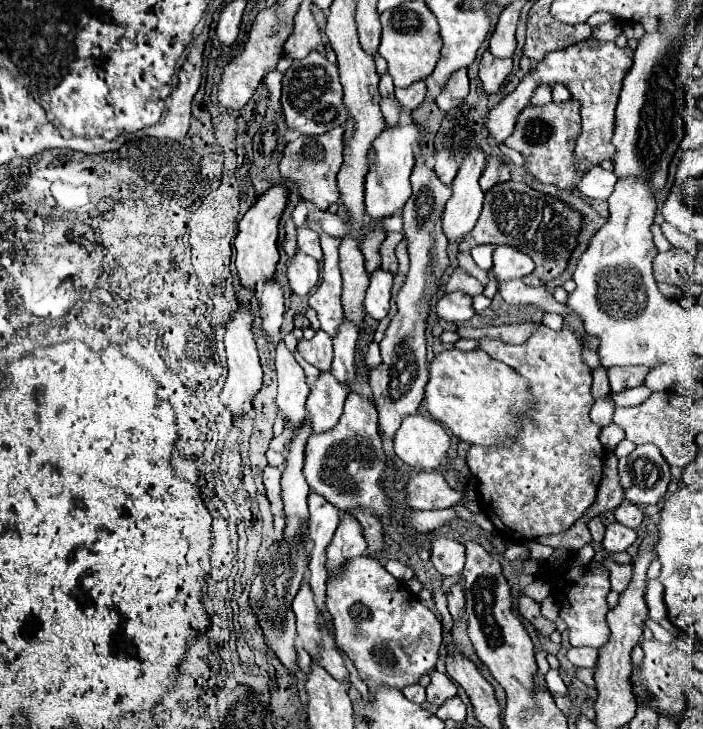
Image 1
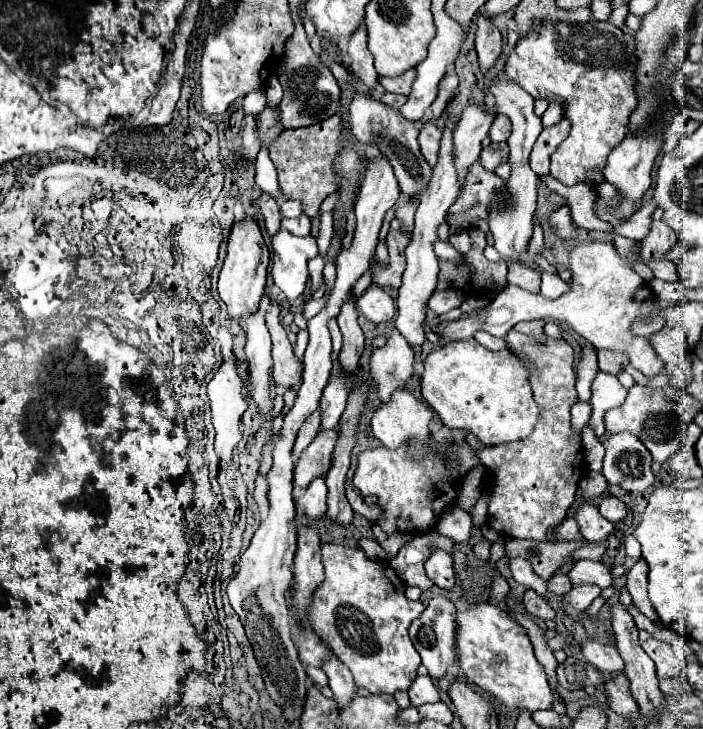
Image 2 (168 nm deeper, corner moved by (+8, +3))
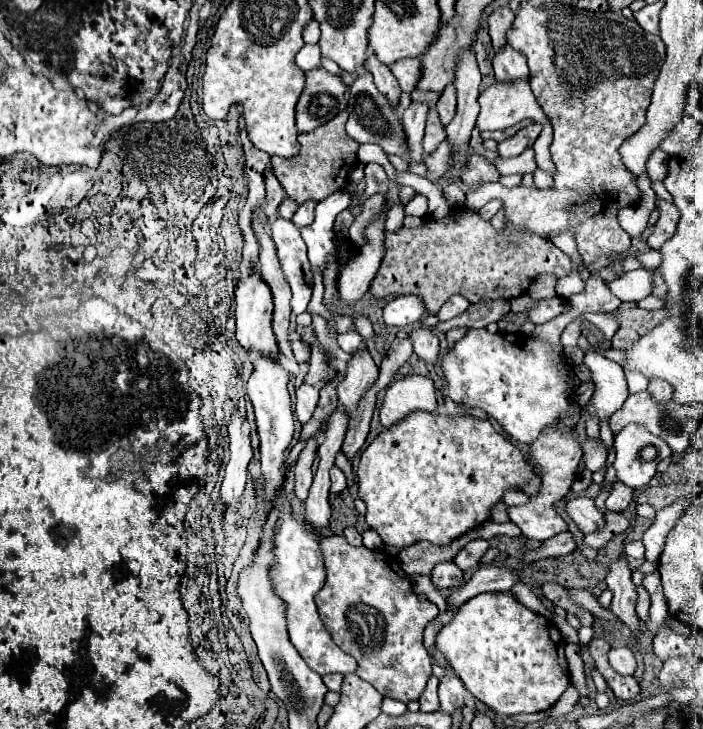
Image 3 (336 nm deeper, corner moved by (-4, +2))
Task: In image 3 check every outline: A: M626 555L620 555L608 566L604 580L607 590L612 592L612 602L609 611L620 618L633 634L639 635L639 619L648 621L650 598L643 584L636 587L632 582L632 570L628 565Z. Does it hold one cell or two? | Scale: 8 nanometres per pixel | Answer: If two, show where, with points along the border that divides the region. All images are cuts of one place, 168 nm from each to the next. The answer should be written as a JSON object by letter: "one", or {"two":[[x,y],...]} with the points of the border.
{"A":{"two":[[637,587],[634,611],[639,618]]}}

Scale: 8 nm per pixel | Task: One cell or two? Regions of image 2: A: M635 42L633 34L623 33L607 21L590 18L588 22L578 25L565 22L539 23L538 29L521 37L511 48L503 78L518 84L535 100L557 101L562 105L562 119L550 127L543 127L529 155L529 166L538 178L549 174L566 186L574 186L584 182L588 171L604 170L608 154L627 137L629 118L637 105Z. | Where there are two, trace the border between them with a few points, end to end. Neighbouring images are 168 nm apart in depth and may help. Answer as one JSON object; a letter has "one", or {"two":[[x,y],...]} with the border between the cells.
{"A":{"two":[[563,116],[569,121],[570,127],[568,135],[550,155],[549,173]]}}

